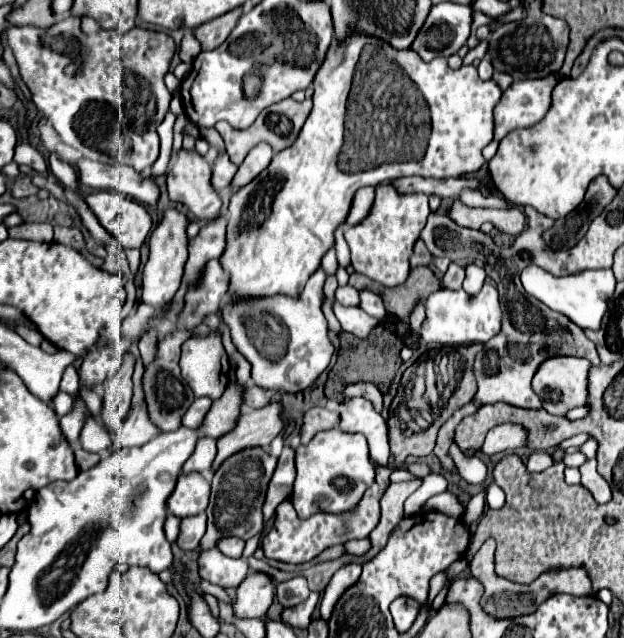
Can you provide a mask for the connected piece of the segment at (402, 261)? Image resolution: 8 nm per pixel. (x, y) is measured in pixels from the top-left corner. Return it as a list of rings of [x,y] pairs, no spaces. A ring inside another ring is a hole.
[[[379,184],[371,214],[357,226],[345,230],[345,240],[351,248],[353,268],[383,286],[399,286],[411,272],[409,260],[413,246],[431,214],[425,194],[399,194],[391,184]]]

